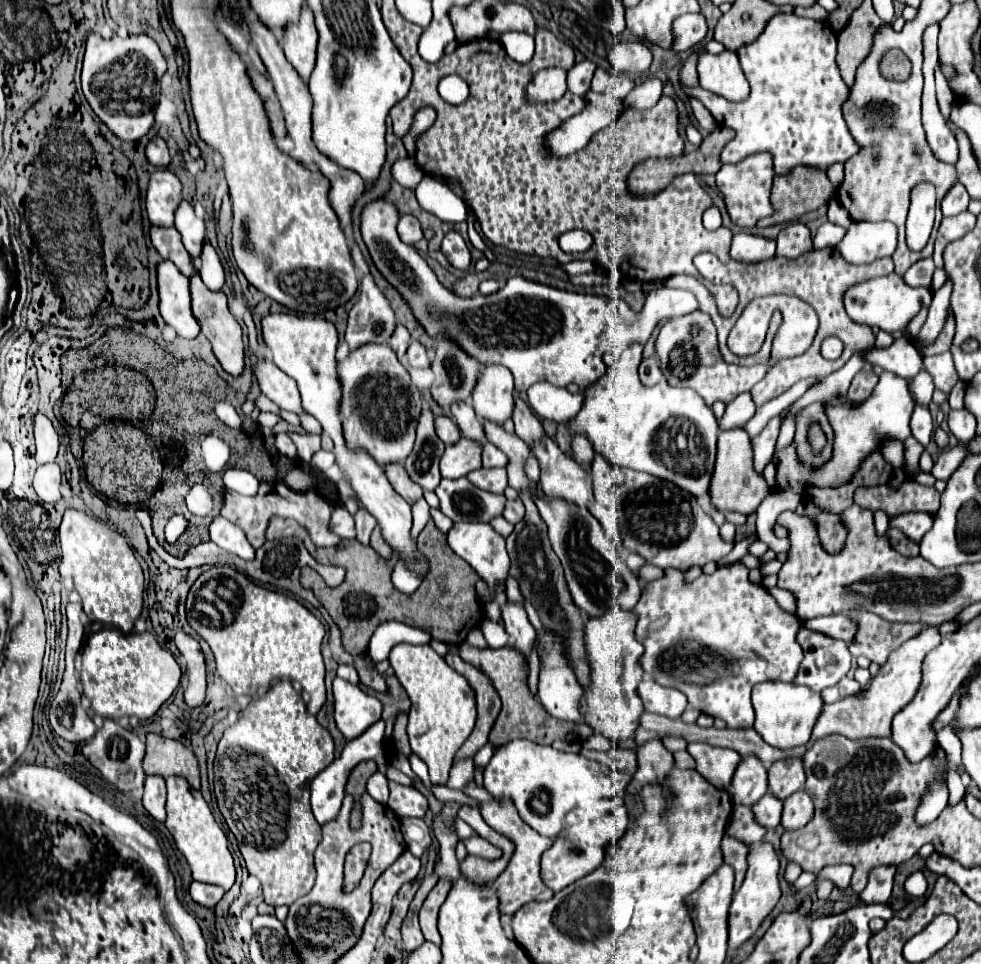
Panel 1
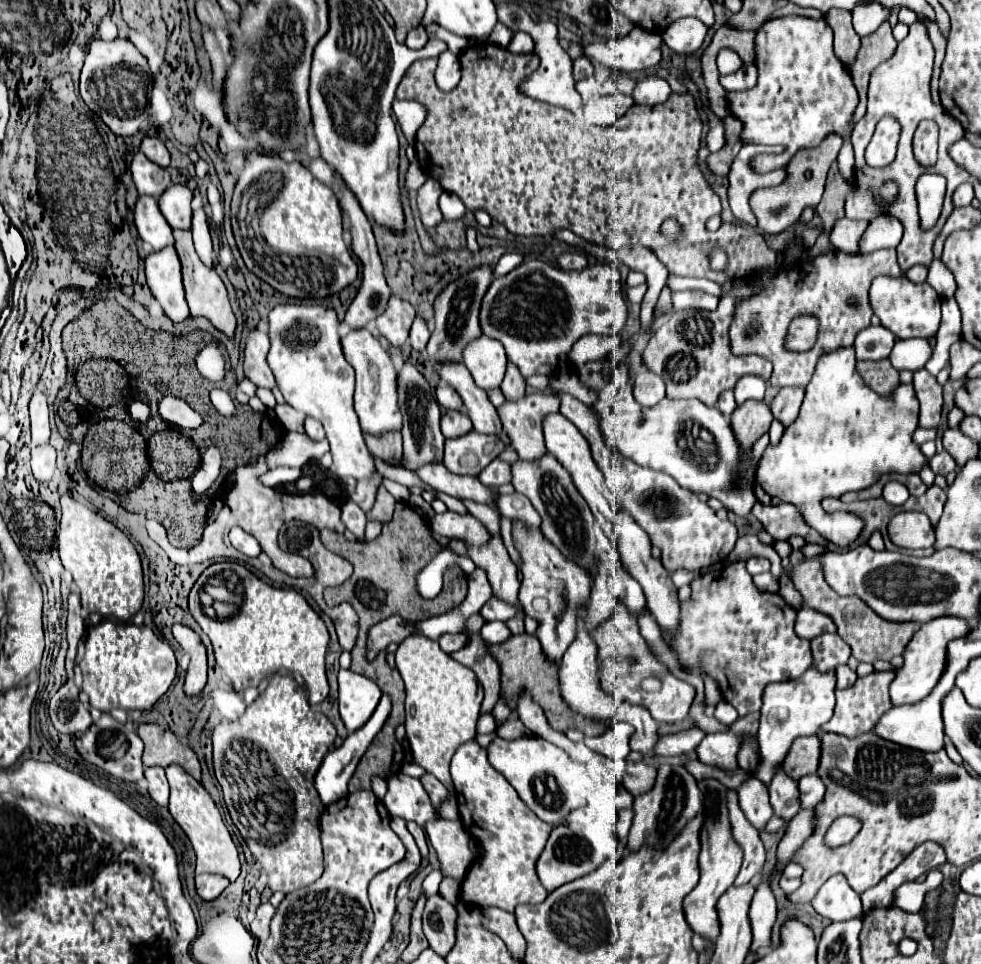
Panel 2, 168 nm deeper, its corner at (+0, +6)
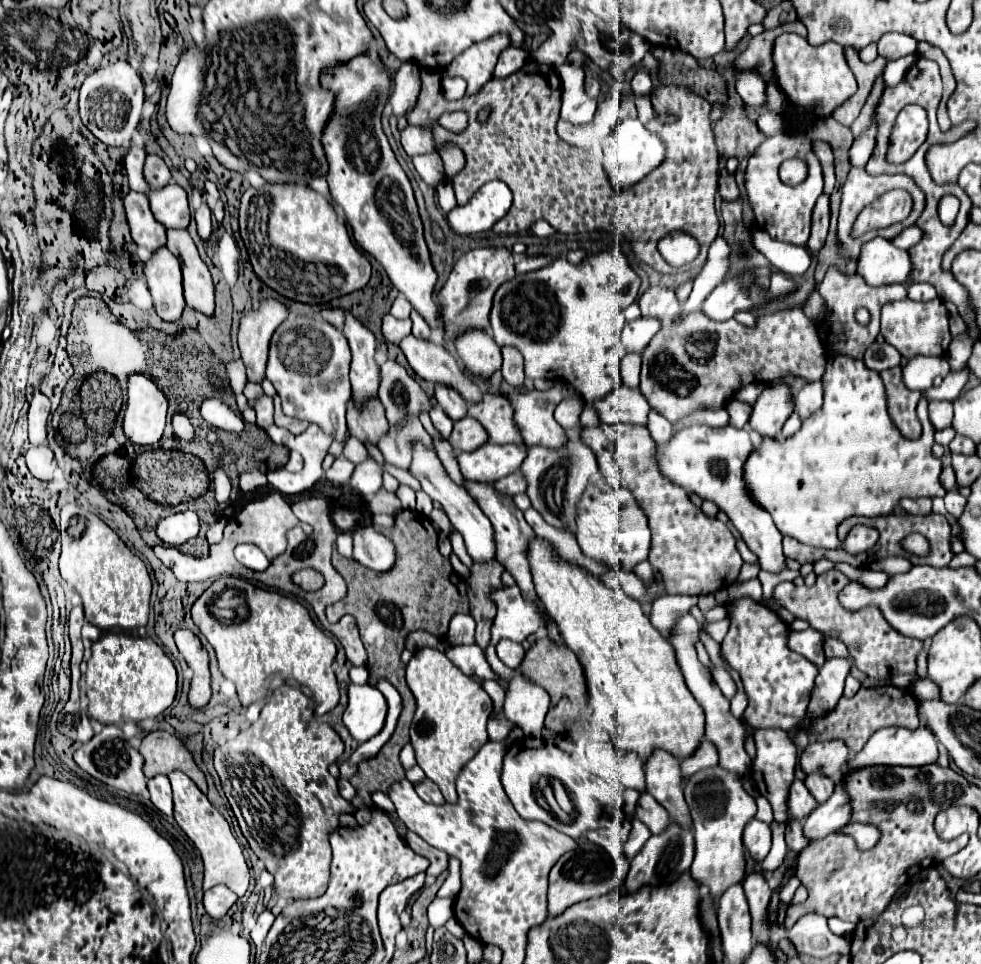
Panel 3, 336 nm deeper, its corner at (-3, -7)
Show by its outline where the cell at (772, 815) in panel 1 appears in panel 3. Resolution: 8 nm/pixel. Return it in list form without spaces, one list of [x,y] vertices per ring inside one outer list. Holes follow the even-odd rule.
[[[796,778],[790,786],[790,794],[788,794],[788,822],[792,820],[804,820],[814,808],[818,806],[818,802],[810,796],[808,788],[804,786],[804,782],[800,778]]]

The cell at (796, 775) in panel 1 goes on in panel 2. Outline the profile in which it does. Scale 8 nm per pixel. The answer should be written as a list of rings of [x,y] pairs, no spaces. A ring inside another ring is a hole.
[[[819,735],[795,739],[791,751],[783,761],[783,771],[793,779],[801,779],[803,775],[815,773],[817,767],[819,767]]]

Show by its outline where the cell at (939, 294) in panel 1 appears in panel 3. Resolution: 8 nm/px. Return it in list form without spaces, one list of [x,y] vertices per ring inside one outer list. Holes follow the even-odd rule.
[[[950,400],[930,402],[930,422],[936,430],[950,426],[950,422],[952,422],[952,402]]]

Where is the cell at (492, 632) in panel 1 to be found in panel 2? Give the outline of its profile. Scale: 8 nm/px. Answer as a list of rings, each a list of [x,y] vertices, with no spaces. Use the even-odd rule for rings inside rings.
[[[491,621],[481,627],[481,635],[487,643],[495,645],[495,643],[503,643],[511,635],[511,631],[503,621]]]

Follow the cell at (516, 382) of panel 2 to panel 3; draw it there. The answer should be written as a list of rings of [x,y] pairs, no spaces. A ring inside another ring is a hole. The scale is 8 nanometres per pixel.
[[[502,348],[504,364],[502,364],[502,376],[504,382],[514,390],[524,390],[524,360],[522,354],[516,348]]]

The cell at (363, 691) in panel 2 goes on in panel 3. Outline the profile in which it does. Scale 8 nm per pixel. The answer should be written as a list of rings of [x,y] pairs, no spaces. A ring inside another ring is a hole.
[[[348,686],[348,708],[344,712],[344,724],[354,740],[366,742],[376,736],[386,718],[386,698],[374,686]]]

